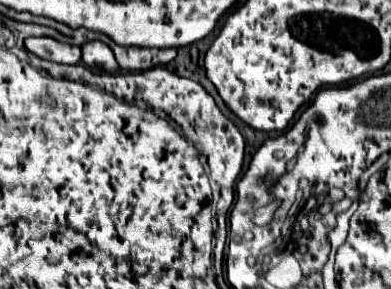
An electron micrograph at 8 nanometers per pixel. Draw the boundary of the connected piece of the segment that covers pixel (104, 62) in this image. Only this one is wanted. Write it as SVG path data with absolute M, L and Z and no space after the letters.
M99 40L83 44L81 52L83 52L83 58L81 58L83 64L93 70L101 70L101 72L117 72L119 70L111 48Z

